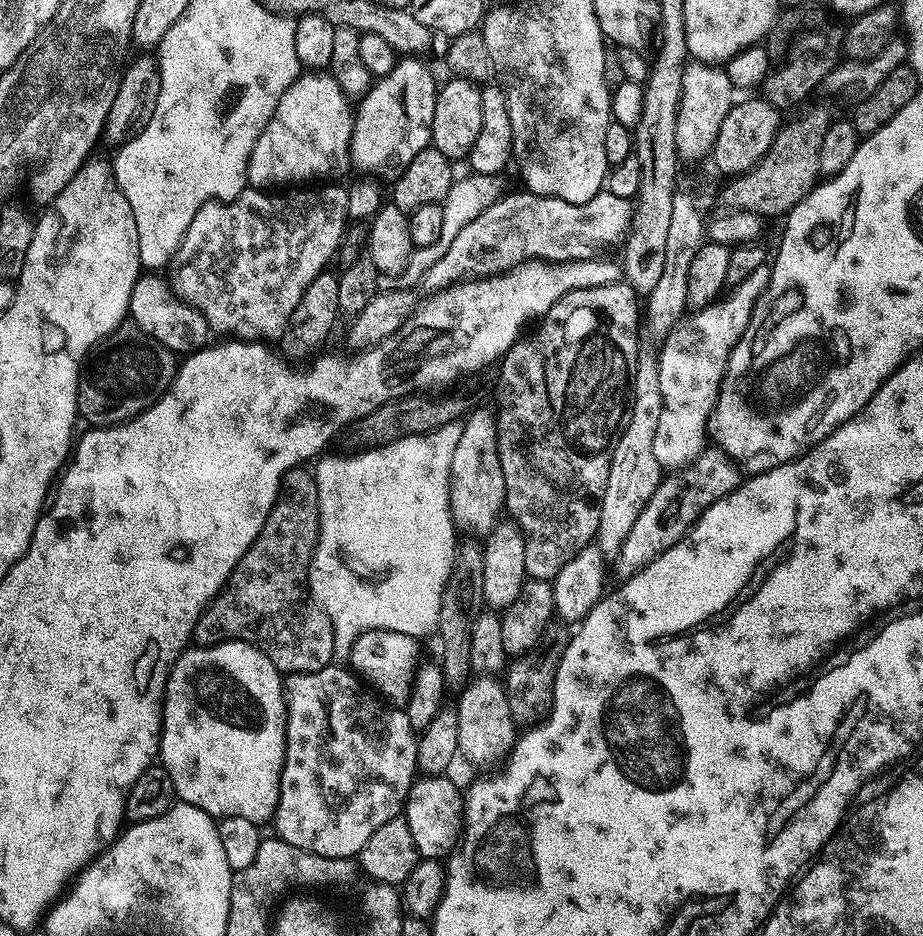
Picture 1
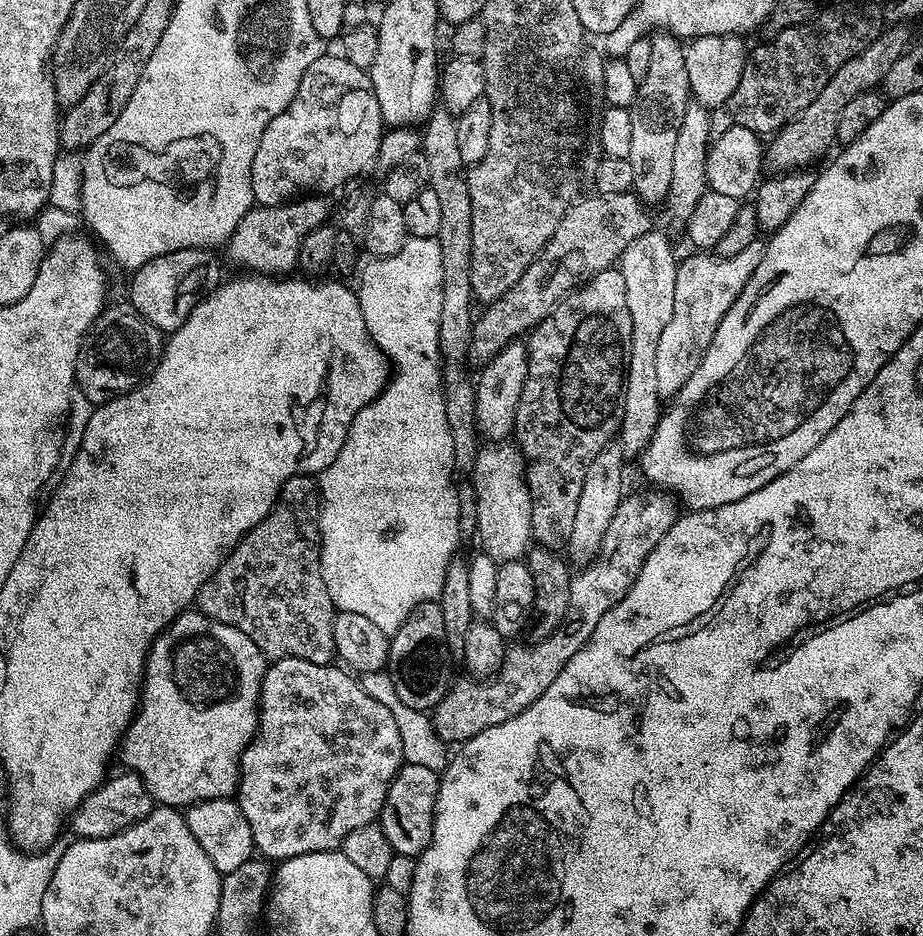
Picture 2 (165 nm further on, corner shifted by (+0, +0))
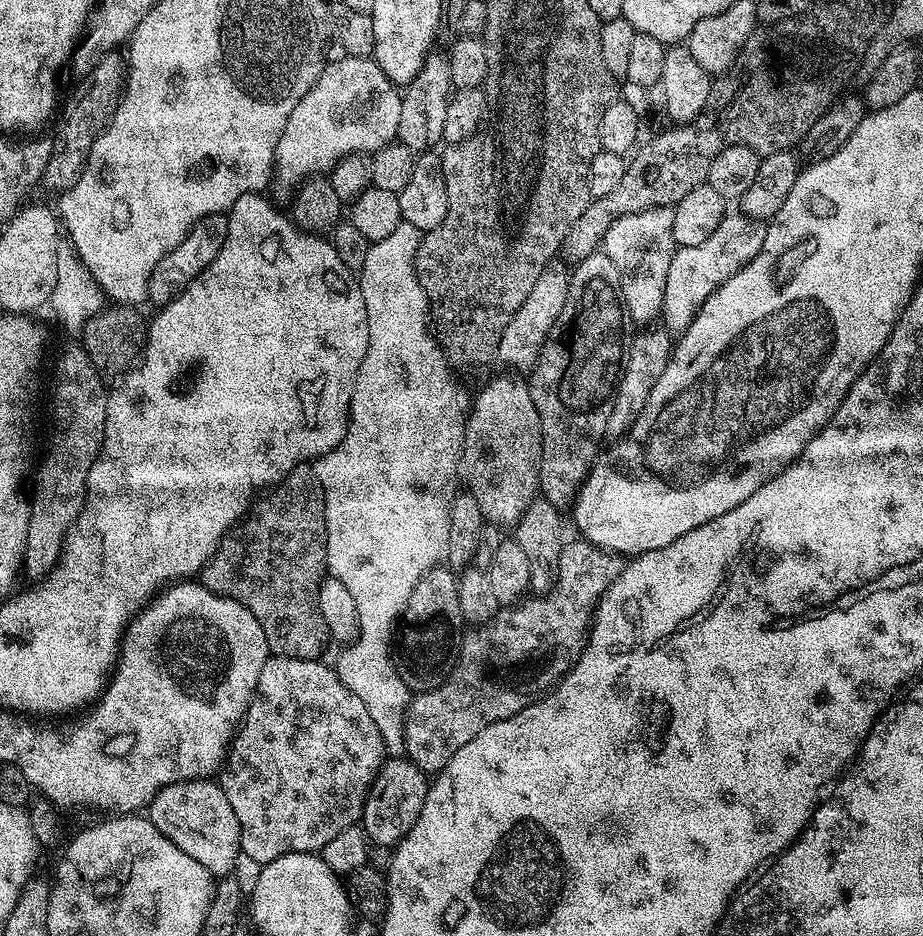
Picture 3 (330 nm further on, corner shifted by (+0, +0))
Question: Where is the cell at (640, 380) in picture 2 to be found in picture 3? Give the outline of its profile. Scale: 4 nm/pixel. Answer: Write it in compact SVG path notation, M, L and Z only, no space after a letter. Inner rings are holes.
M651 208L638 214L626 214L618 218L606 230L602 250L618 269L618 282L622 286L622 298L633 325L648 326L651 320L659 321L664 310L666 274L670 274L670 262L678 245L674 242L674 214L672 208Z

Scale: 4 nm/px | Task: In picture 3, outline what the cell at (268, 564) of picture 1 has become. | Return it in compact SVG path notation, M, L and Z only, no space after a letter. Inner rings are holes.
M305 462L286 479L279 481L268 494L265 500L257 499L244 519L222 538L216 553L199 572L198 580L214 594L246 606L246 610L258 618L271 655L315 660L323 657L324 647L330 644L326 622L322 622L322 614L318 610L318 590L326 579L328 567L324 488L318 482L315 467Z

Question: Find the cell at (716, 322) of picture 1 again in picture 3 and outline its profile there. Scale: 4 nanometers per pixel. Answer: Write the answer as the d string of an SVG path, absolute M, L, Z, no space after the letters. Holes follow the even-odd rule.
M739 210L729 211L718 222L714 234L706 238L706 242L698 246L677 247L674 258L670 262L670 274L666 274L666 290L664 291L664 310L662 328L672 338L684 335L700 307L742 266L746 266L762 250L762 242L766 242L768 224L762 220L751 220Z

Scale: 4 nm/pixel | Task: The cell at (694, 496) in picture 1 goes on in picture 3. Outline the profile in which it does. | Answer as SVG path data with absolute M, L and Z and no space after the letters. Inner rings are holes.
M569 539L564 545L558 558L556 586L549 595L540 599L528 598L515 606L505 607L490 623L469 631L460 644L460 657L446 682L434 690L411 697L408 712L404 715L404 751L407 759L416 763L425 774L440 772L450 758L454 758L456 751L466 746L470 738L482 734L486 726L502 722L530 706L533 698L549 691L582 654L596 606L605 590L618 578L625 561L617 553L605 551L589 540L575 539Z

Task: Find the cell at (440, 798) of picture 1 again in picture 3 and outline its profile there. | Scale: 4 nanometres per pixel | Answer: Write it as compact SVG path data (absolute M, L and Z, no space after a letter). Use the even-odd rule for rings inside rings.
M385 759L364 803L362 827L372 844L399 844L401 838L412 829L414 822L418 822L418 814L422 814L429 783L429 777L412 760Z

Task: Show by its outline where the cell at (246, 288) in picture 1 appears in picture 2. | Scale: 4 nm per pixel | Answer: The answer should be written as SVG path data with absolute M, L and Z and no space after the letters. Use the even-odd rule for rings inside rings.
M308 194L277 206L253 206L236 223L236 228L226 241L228 260L249 273L273 278L283 277L300 262L300 247L315 228L329 223L334 204L324 194Z

